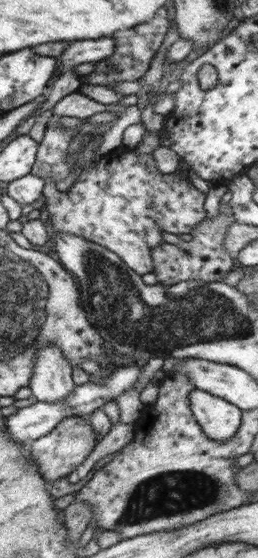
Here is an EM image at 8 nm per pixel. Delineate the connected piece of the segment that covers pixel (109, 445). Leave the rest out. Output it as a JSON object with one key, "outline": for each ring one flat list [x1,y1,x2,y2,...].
{"outline":[[117,422,109,432,94,446,93,452,87,460,82,462,68,476,70,483,77,483,92,472,92,469,102,460,110,458,115,452,120,451,133,438,134,425]]}

